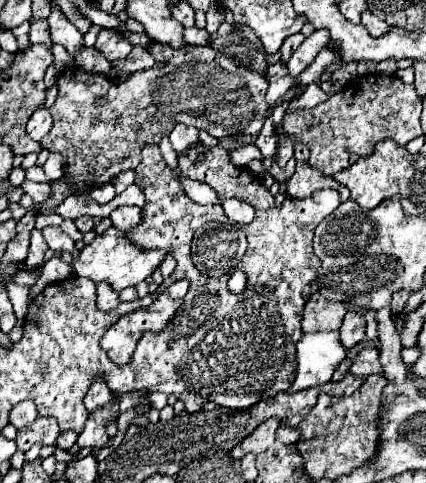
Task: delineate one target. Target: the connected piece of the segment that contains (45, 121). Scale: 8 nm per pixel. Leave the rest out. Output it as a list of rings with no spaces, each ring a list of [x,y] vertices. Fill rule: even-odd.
[[[41,106],[37,112],[33,112],[33,116],[29,118],[27,122],[27,134],[33,138],[33,140],[41,140],[49,130],[51,130],[51,114],[45,106]]]

